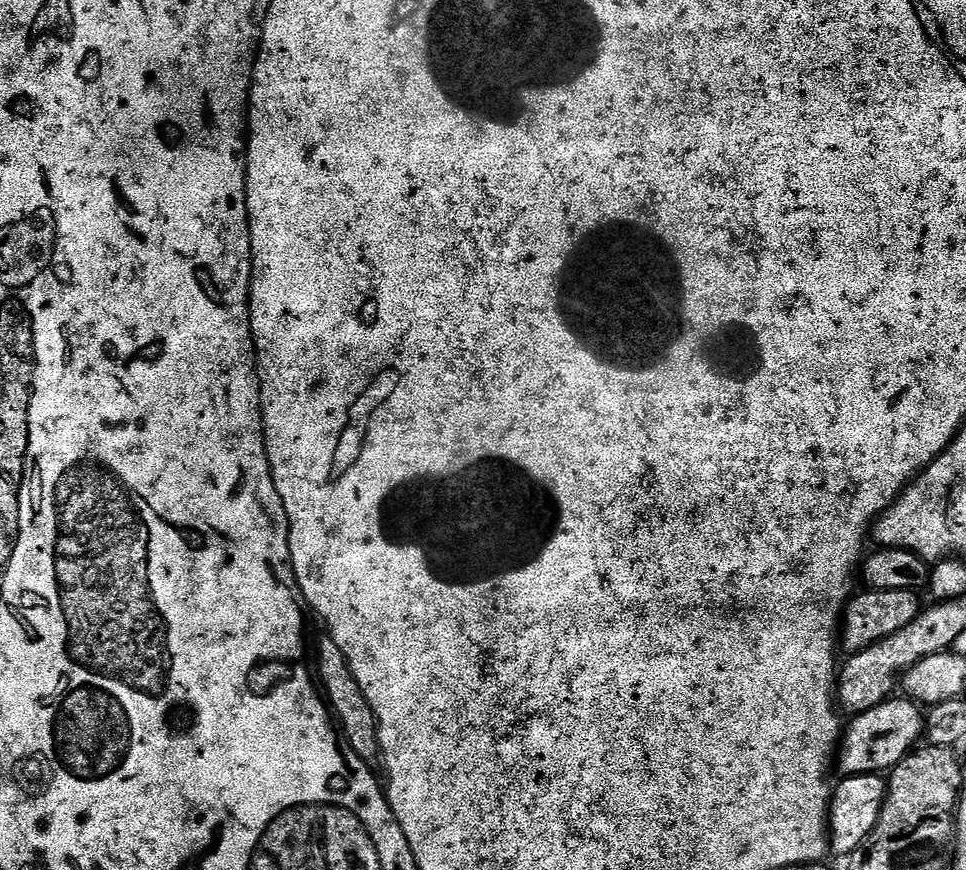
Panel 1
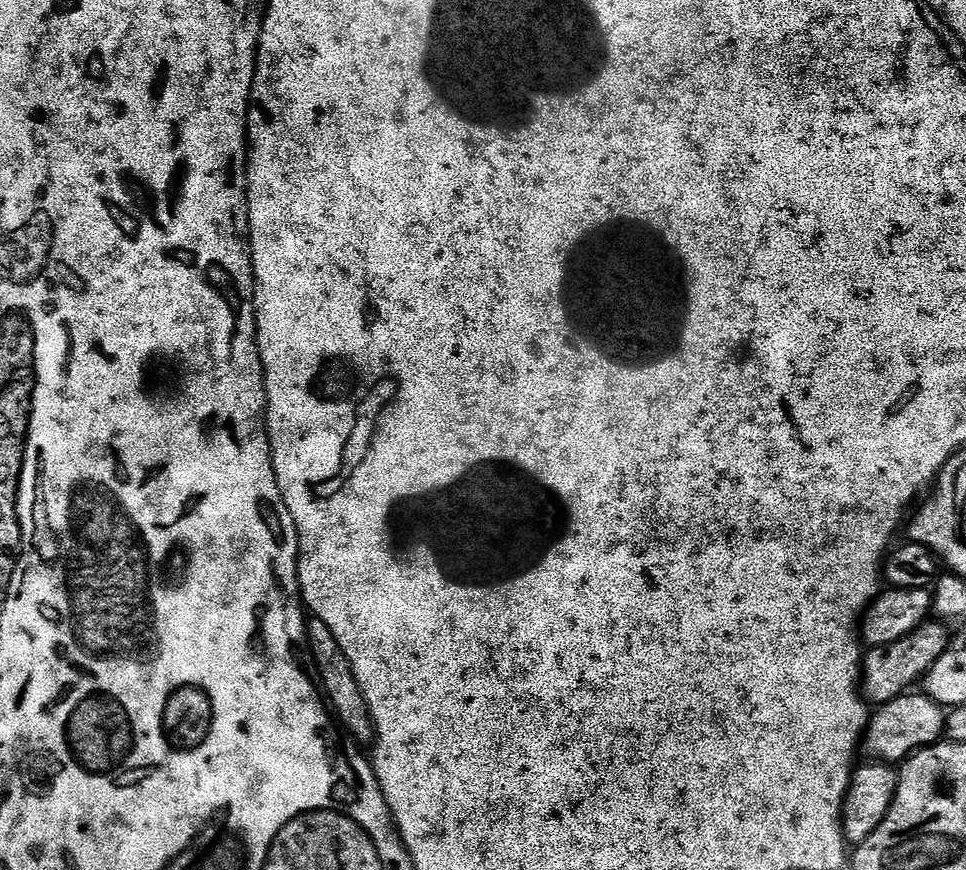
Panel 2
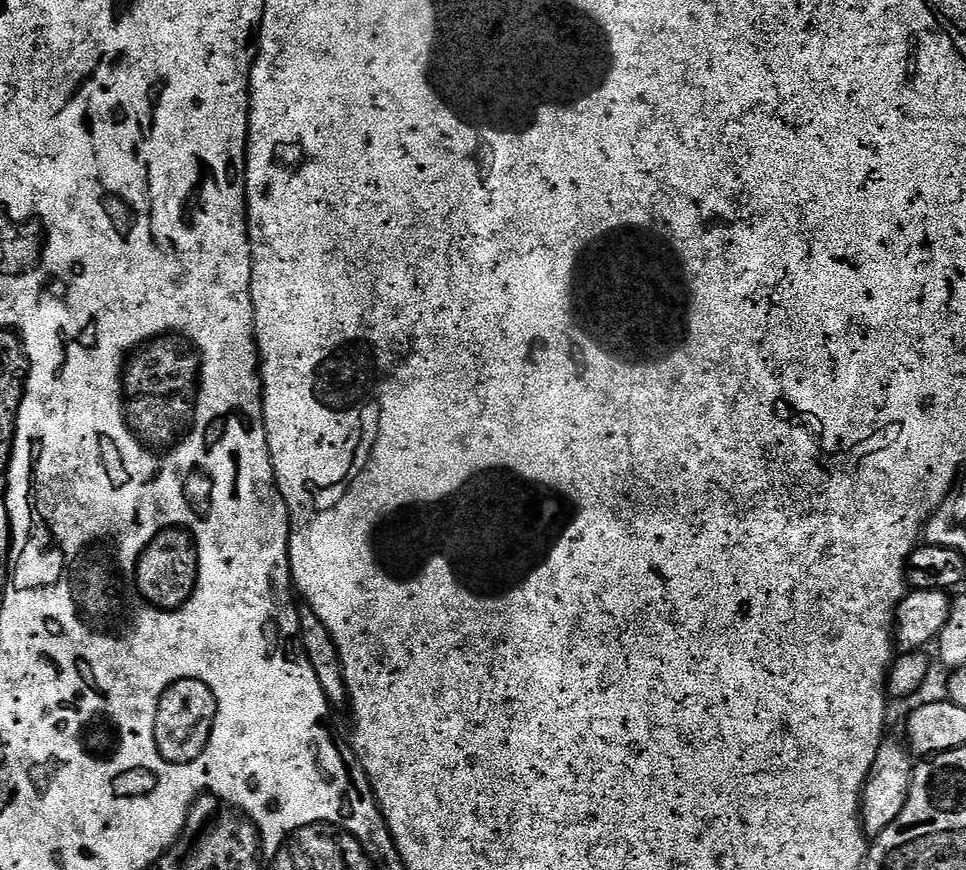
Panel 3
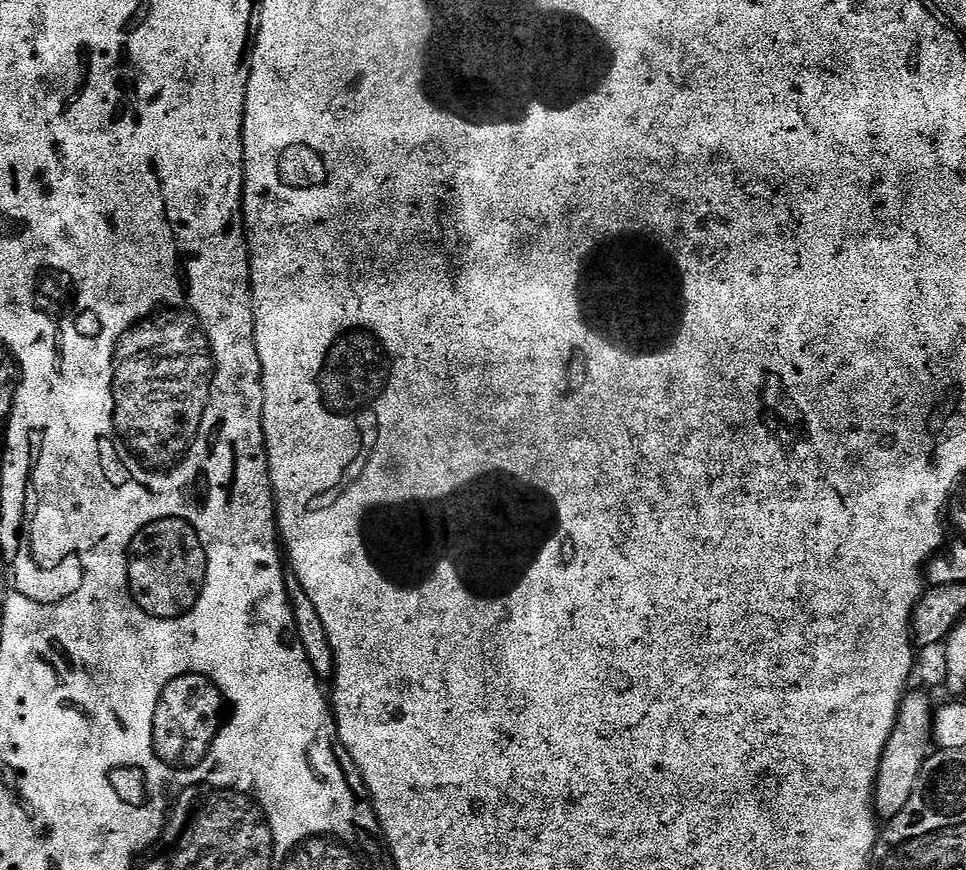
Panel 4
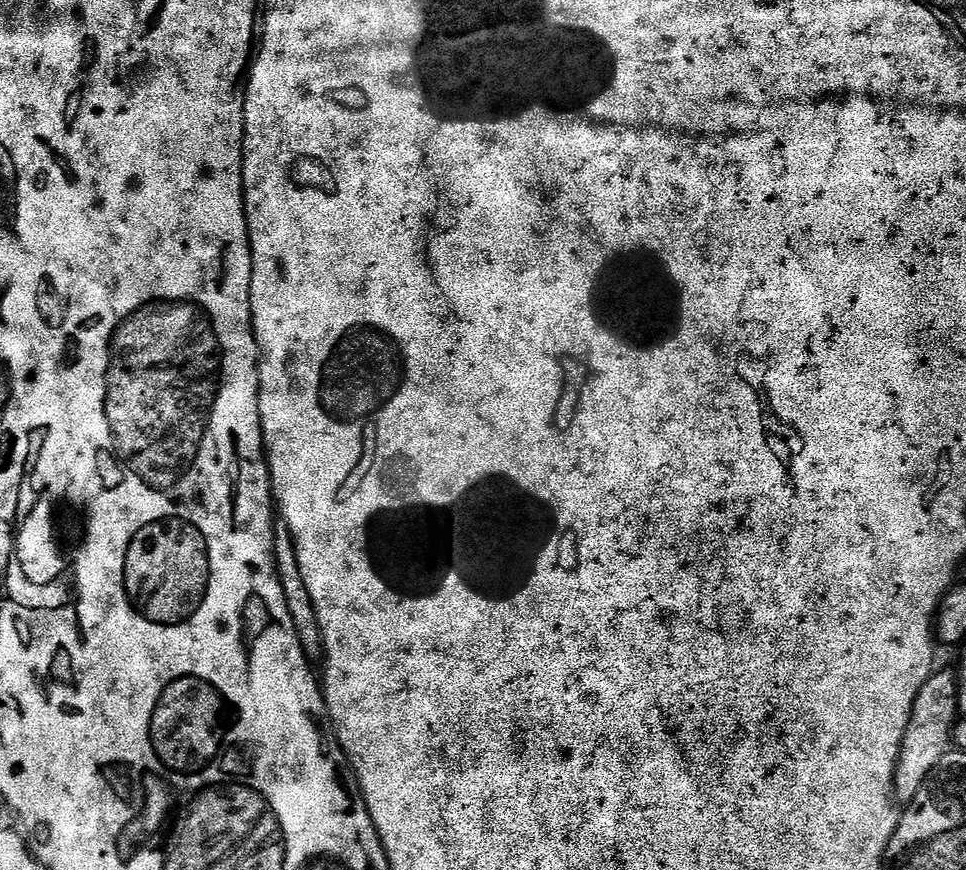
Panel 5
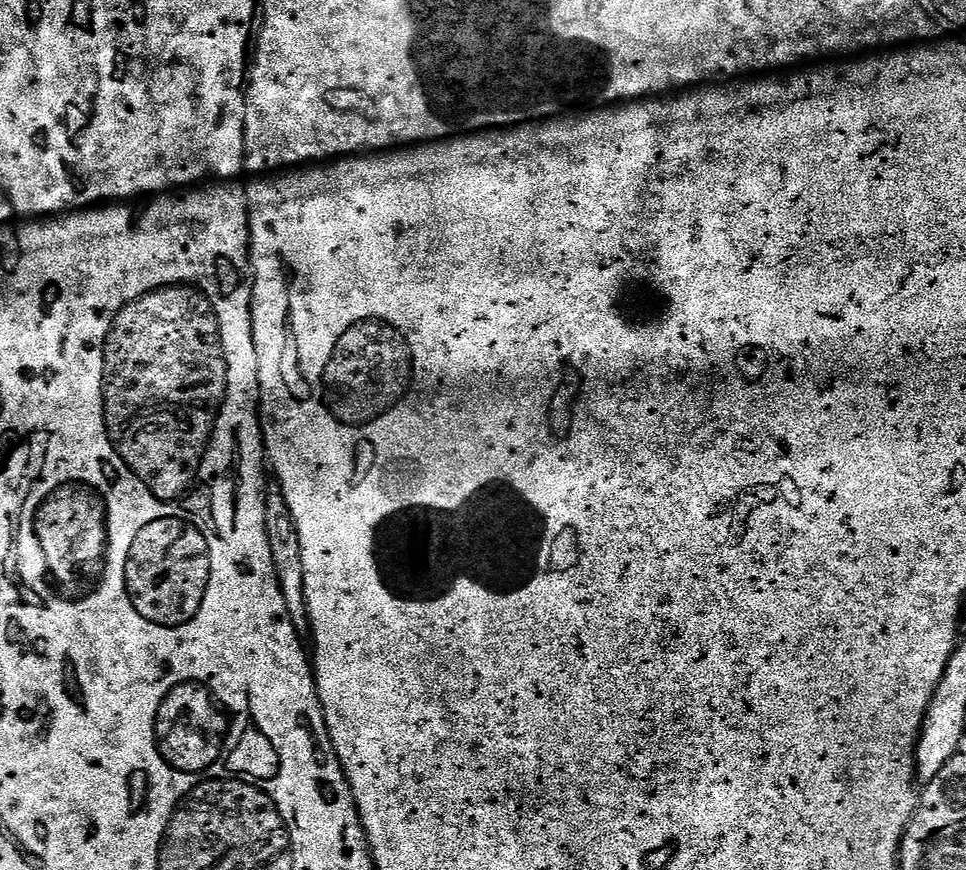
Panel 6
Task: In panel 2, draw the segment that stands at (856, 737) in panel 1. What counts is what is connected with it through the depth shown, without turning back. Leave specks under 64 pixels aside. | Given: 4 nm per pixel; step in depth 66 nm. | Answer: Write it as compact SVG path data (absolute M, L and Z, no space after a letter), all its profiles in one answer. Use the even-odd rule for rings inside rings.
M905 694L894 698L888 704L879 705L871 713L868 730L862 741L862 748L865 753L868 751L872 755L869 757L873 761L903 762L913 752L919 752L921 748L929 748L945 735L945 709L936 704L928 695L912 695L916 694Z

